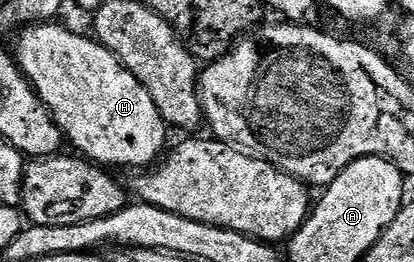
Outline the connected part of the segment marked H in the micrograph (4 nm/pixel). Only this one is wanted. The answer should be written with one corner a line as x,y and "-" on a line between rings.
38,23
33,27
23,28
17,34
16,60
18,68
29,79
30,86
38,92
39,99
50,109
54,121
62,129
63,138
69,144
71,141
83,158
102,167
123,165
126,169
142,171
153,166
167,148
168,126
162,120
156,103
152,103
152,95
148,95
145,87
97,40
89,36
81,37
62,25
50,24
54,23

